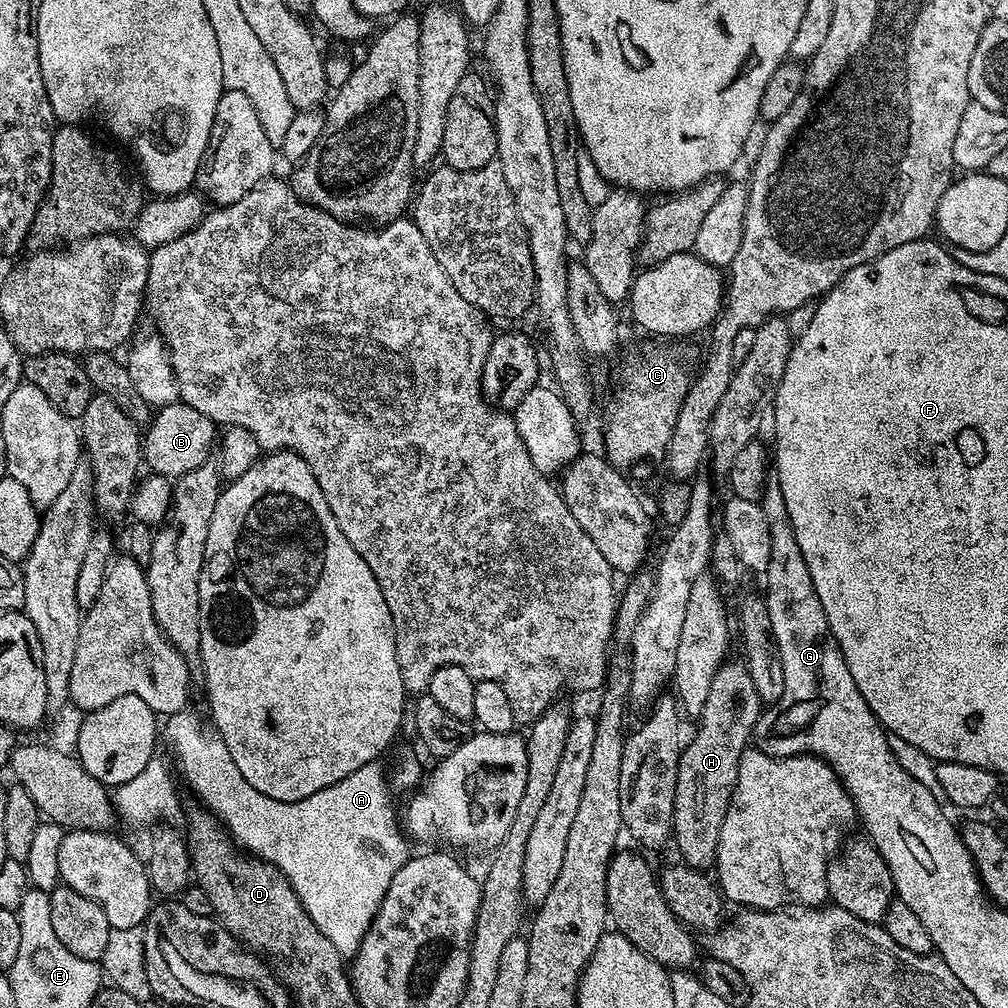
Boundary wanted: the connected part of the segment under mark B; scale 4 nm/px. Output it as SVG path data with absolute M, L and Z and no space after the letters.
M183 402L167 404L153 415L143 433L142 460L147 467L148 464L152 467L151 471L157 476L179 478L205 467L217 440L218 425L206 414L198 414L198 410Z

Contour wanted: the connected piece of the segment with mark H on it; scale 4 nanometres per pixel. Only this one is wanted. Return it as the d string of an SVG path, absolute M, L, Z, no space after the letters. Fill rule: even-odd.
M740 658L732 659L725 659L714 674L714 682L710 682L710 691L706 694L706 706L698 718L700 733L683 745L678 758L672 815L674 845L683 863L701 870L715 865L718 838L738 778L740 759L753 743L754 729L762 711L762 701L758 690L754 690L747 663Z

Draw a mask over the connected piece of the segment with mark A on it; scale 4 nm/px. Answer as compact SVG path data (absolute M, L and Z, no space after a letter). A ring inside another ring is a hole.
M192 710L175 712L174 715L167 717L165 724L168 725L165 728L163 725L163 735L165 732L168 744L172 747L172 752L176 755L177 762L180 763L181 774L188 779L189 786L204 799L202 801L203 807L224 825L228 835L232 837L233 841L245 853L266 860L269 864L276 865L276 869L290 882L290 886L296 891L300 901L304 903L304 909L310 914L314 926L318 926L318 930L322 930L322 934L326 934L326 938L330 938L330 942L334 942L334 950L338 950L341 956L345 958L355 957L356 953L360 950L362 938L368 932L368 927L372 925L372 919L376 917L378 910L382 906L382 898L386 898L386 890L390 890L390 882L394 878L394 874L398 874L398 870L402 870L402 866L410 858L410 851L408 852L409 841L406 839L405 833L398 823L398 812L392 809L391 794L393 795L393 793L389 788L390 780L386 772L384 776L384 768L380 765L380 762L358 766L358 770L354 770L354 774L346 774L346 778L342 778L338 782L318 790L318 794L310 794L310 798L302 798L298 802L278 802L274 798L266 798L266 794L258 794L258 790L254 790L254 786L250 786L250 782L246 782L246 778L242 778L242 773L238 771L238 766L234 766L234 758L230 758L230 750L226 750L222 738L217 736L215 731L205 721L204 725L192 713Z

